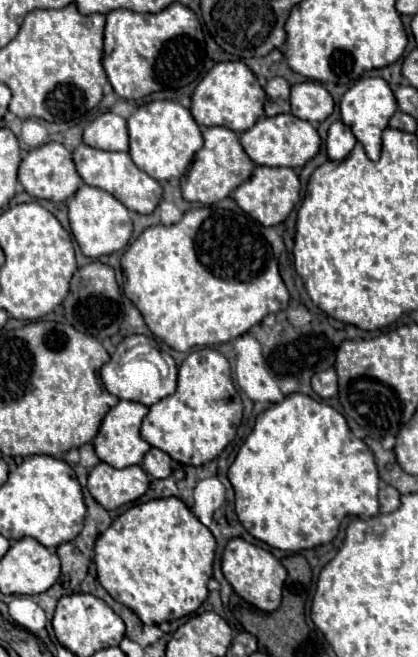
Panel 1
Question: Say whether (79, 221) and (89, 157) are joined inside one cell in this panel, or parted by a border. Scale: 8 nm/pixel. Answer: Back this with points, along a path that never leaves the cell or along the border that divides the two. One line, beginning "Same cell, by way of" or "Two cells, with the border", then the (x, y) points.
Two cells, with the border (83, 183), (106, 190), (106, 192), (112, 194), (116, 200), (122, 202), (131, 211)

